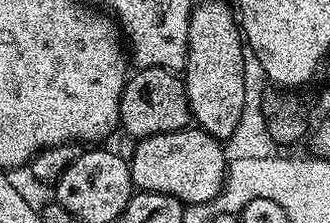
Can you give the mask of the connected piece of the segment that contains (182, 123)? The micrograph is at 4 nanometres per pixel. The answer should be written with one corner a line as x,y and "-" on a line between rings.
158,68
137,69
133,77
132,75
125,81
123,94
120,97
119,125
121,129
129,136
139,140
141,138
149,138
152,135
165,134
166,132
187,129
190,124
190,115
188,112
188,97
185,96
185,88
183,79
171,70

